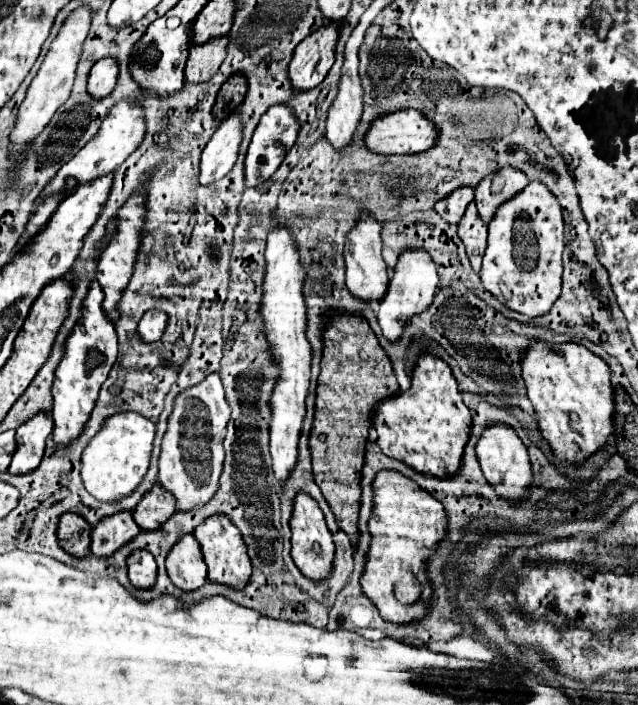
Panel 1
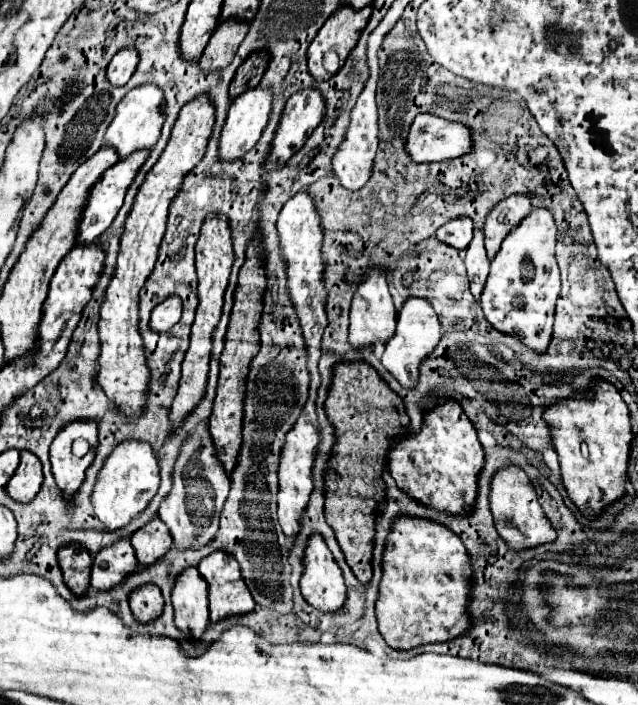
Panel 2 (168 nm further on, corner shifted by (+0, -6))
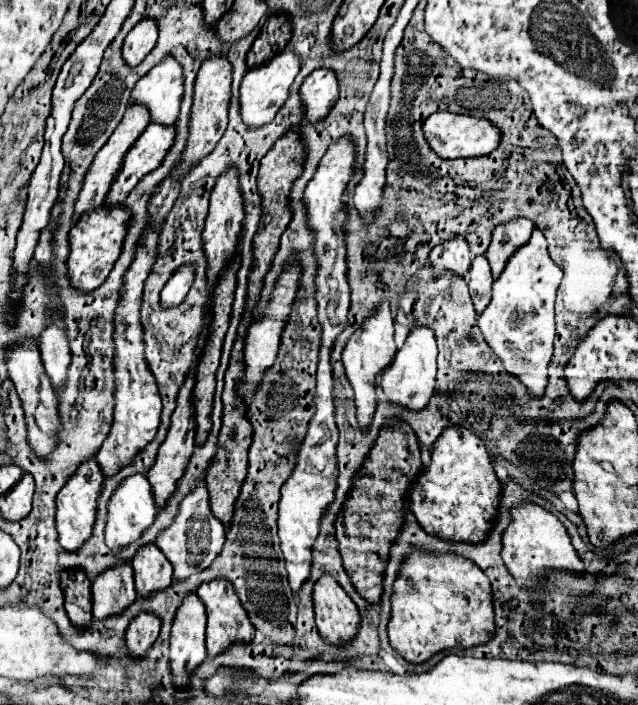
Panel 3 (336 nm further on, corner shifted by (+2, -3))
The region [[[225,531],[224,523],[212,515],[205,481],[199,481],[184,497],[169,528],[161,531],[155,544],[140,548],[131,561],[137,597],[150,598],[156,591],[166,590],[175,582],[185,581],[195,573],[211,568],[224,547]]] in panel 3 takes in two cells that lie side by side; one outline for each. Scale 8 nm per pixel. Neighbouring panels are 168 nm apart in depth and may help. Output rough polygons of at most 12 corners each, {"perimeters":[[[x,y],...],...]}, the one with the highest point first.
{"perimeters":[[[205,481],[155,546],[173,583],[211,568],[224,547]],[[155,544],[131,565],[137,597],[173,584],[172,565]]]}

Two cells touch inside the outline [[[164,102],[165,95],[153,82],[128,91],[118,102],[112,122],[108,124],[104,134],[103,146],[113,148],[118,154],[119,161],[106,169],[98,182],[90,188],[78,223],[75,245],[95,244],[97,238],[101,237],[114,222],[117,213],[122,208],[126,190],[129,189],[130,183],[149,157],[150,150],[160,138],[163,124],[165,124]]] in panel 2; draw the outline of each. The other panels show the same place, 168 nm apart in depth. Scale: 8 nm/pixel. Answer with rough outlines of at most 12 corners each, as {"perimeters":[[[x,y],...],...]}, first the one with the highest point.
{"perimeters":[[[153,82],[128,91],[103,146],[119,160],[160,138],[165,95]],[[149,149],[117,161],[88,193],[75,245],[95,244],[122,208]]]}

